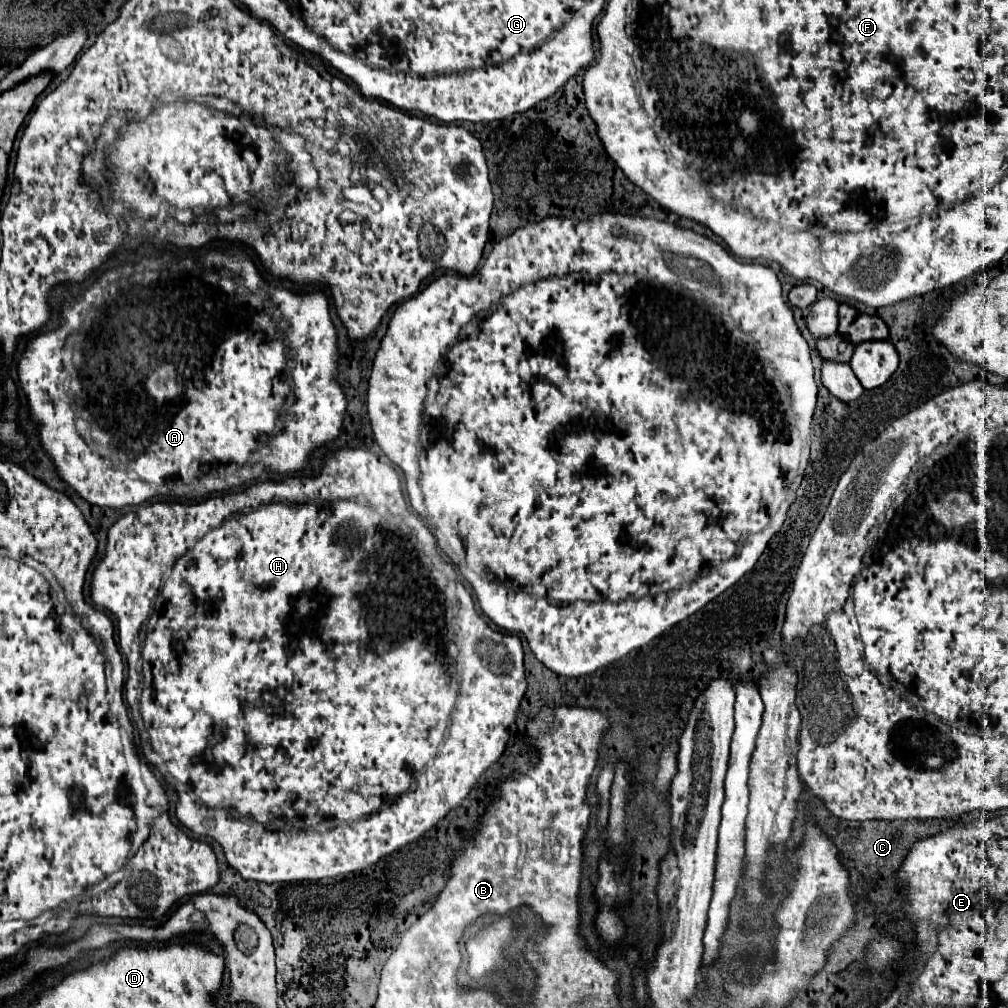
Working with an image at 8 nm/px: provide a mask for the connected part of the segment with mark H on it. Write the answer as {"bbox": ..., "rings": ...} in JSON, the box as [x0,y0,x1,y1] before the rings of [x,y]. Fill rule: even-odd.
{"bbox":[90,448,526,884],"rings":[[[342,448],[332,452],[326,458],[324,468],[318,475],[301,477],[288,475],[284,480],[269,479],[254,482],[244,491],[222,496],[211,495],[201,502],[192,504],[175,501],[143,505],[126,512],[110,528],[106,556],[102,564],[98,564],[94,570],[90,592],[92,592],[92,602],[98,608],[112,612],[116,618],[120,646],[128,662],[126,698],[140,698],[138,662],[142,650],[142,660],[144,660],[144,692],[140,700],[142,718],[146,728],[150,728],[154,750],[168,764],[168,768],[164,768],[164,778],[172,782],[172,786],[178,792],[176,818],[194,834],[214,838],[224,848],[228,864],[236,868],[244,880],[266,882],[266,884],[304,880],[314,882],[350,873],[359,874],[366,866],[376,864],[380,858],[390,856],[392,852],[424,836],[434,824],[438,824],[448,814],[448,810],[456,808],[468,796],[470,788],[476,784],[480,774],[502,756],[506,742],[510,738],[510,726],[516,720],[520,700],[526,692],[522,644],[518,636],[502,634],[502,630],[494,630],[492,626],[488,626],[486,618],[479,615],[474,608],[471,591],[459,579],[454,566],[446,564],[438,556],[434,546],[436,542],[432,534],[428,534],[426,526],[407,506],[395,465],[387,456],[386,460],[382,461],[368,450],[354,450],[354,448]],[[316,500],[356,500],[356,502],[316,502]],[[436,574],[444,576],[444,580],[436,578]],[[148,618],[150,624],[144,640],[142,630]],[[446,624],[450,624],[448,640],[444,630]],[[446,646],[448,646],[448,656],[452,660],[450,668],[452,672],[448,672],[446,666],[446,656],[444,656]],[[304,760],[306,766],[274,766],[276,762],[304,762]],[[228,810],[234,810],[238,818],[234,818]],[[348,848],[368,848],[368,850],[344,852]]]}

